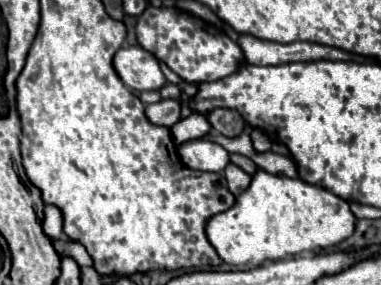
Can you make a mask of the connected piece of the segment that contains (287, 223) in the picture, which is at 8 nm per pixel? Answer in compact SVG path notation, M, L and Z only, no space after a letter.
M258 170L248 190L236 198L236 204L208 220L206 236L224 262L234 266L256 266L266 260L280 260L300 252L334 246L352 234L354 222L356 218L348 202L332 192L298 178L292 180L288 176L274 176Z

